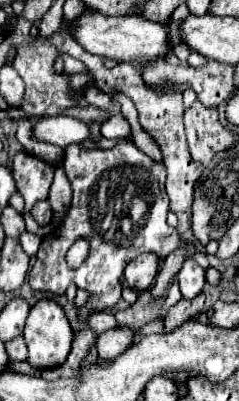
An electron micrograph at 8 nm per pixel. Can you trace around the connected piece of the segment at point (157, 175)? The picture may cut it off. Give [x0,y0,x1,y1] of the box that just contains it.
[28,140,180,380]

